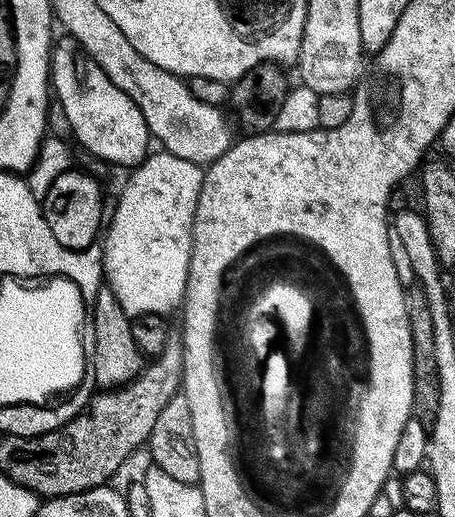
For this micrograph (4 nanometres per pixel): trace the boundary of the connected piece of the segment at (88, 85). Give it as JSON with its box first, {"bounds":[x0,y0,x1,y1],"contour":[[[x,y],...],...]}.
{"bounds":[55,55,151,169],"contour":[[[65,55],[56,60],[55,67],[61,72],[55,75],[55,95],[65,102],[65,115],[73,135],[93,155],[114,163],[117,167],[133,169],[145,161],[150,154],[151,136],[143,113],[109,80],[98,63],[84,61],[73,68],[73,59]]]}

